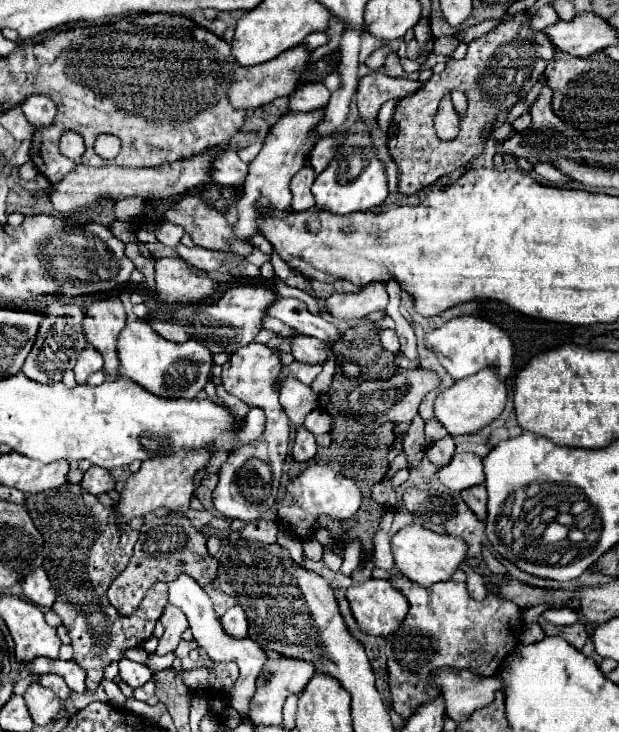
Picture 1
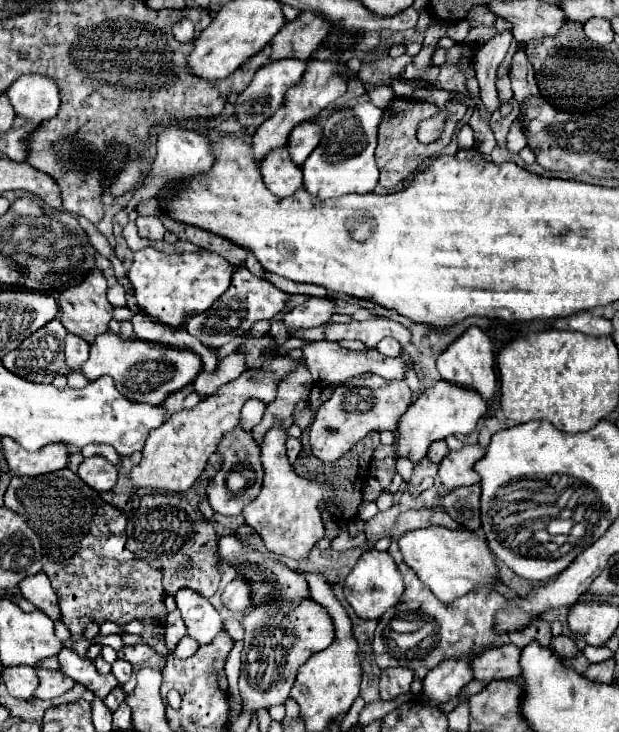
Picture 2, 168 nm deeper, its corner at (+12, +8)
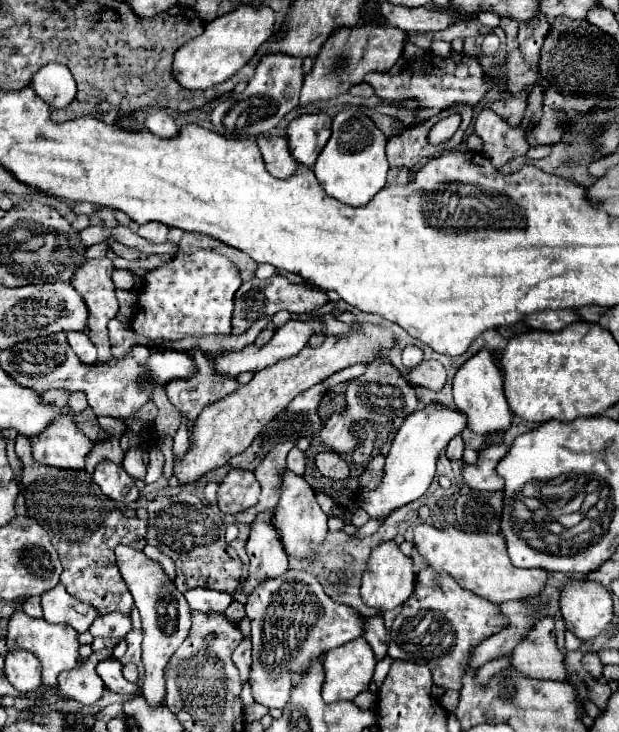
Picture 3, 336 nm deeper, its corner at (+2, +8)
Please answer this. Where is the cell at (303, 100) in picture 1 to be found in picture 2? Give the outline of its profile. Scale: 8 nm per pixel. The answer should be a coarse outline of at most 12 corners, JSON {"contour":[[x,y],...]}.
{"contour":[[296,59],[260,67],[234,105],[242,127],[258,127],[300,83]]}

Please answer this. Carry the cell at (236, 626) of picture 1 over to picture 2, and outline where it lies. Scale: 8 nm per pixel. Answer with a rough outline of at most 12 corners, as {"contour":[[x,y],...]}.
{"contour":[[236,577],[222,591],[222,603],[234,613],[250,607],[250,587]]}

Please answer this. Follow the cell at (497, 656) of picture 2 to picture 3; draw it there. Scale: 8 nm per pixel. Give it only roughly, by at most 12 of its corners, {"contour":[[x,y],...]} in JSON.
{"contour":[[542,617],[512,651],[532,679],[566,681],[554,619]]}

